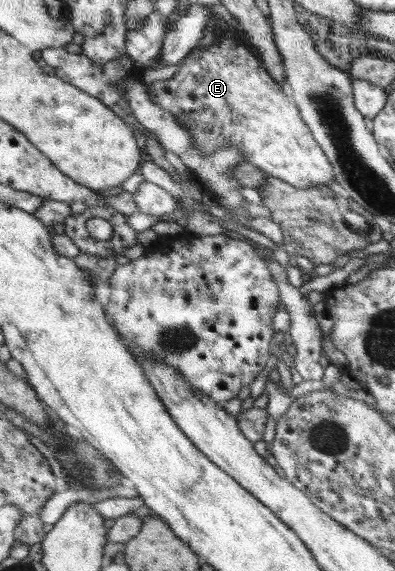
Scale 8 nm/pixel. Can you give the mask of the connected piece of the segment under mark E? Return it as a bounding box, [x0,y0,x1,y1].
[146,31,335,187]

